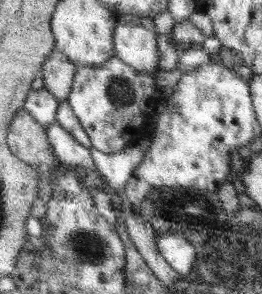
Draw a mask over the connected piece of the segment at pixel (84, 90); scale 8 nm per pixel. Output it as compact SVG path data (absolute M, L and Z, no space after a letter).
M117 56L104 64L77 70L75 84L67 100L89 135L93 148L105 154L115 154L134 144L147 130L147 116L162 102L155 96L156 71L138 71Z

